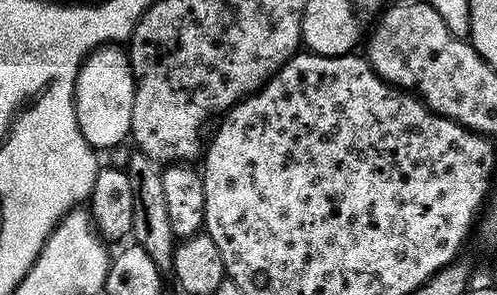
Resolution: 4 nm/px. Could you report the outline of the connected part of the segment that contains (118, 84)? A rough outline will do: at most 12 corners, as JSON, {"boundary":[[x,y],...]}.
{"boundary":[[104,44],[75,81],[79,131],[96,151],[128,141],[135,77]]}

